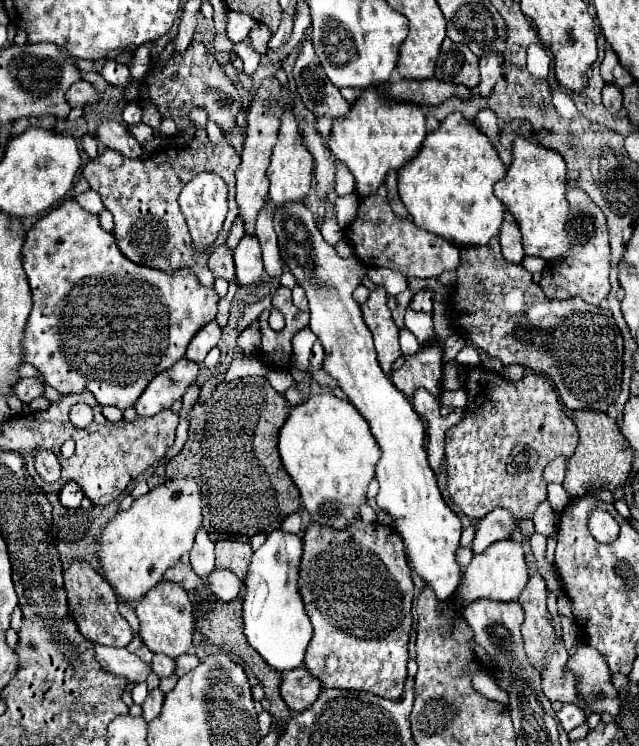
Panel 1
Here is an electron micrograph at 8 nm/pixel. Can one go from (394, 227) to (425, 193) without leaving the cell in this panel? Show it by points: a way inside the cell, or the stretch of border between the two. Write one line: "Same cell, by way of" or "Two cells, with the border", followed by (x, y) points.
Two cells, with the border (410, 218), (418, 228), (426, 230), (430, 234), (441, 236), (459, 247)

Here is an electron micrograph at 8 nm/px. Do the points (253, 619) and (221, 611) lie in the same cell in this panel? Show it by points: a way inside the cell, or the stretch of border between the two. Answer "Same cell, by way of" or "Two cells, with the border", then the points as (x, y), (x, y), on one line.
Two cells, with the border (242, 594), (243, 629), (248, 644), (262, 656), (263, 661), (266, 661), (267, 665), (272, 666), (274, 670), (278, 670), (278, 673), (282, 674)

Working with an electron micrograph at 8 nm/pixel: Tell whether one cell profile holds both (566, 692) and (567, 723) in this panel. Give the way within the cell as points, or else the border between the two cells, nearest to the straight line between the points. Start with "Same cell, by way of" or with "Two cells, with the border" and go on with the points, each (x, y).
Two cells, with the border (564, 703), (578, 705), (584, 711), (584, 714), (587, 717)

